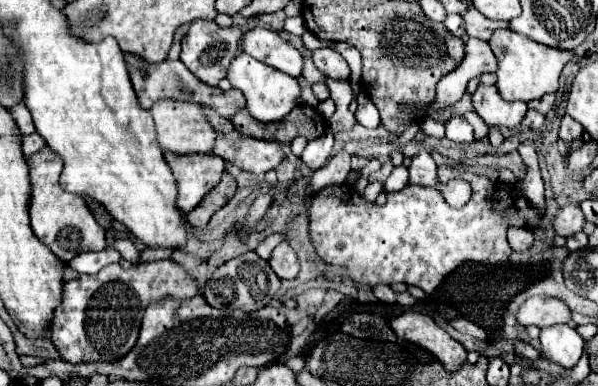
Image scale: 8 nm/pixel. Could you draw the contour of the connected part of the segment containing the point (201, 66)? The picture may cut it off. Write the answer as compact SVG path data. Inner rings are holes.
M205 19L193 21L181 43L181 61L201 81L205 81L207 85L217 85L219 79L225 77L231 59L237 55L241 39L243 39L241 25L219 27L215 21L205 21Z

